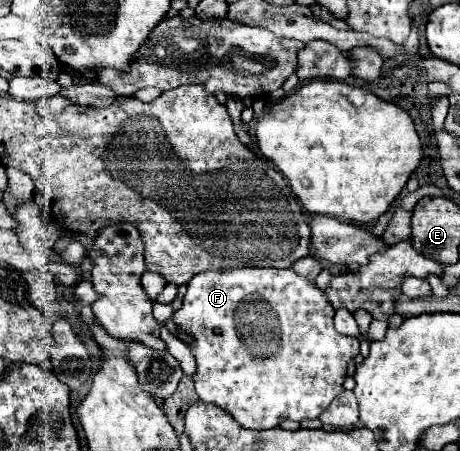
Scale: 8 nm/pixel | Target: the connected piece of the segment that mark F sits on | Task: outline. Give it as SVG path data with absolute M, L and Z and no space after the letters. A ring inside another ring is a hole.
M233 267L197 273L187 283L183 305L173 319L177 327L195 337L191 353L197 359L193 381L199 399L225 409L241 427L263 431L285 419L317 419L343 391L347 365L359 355L359 339L337 333L333 313L327 295L293 269Z

